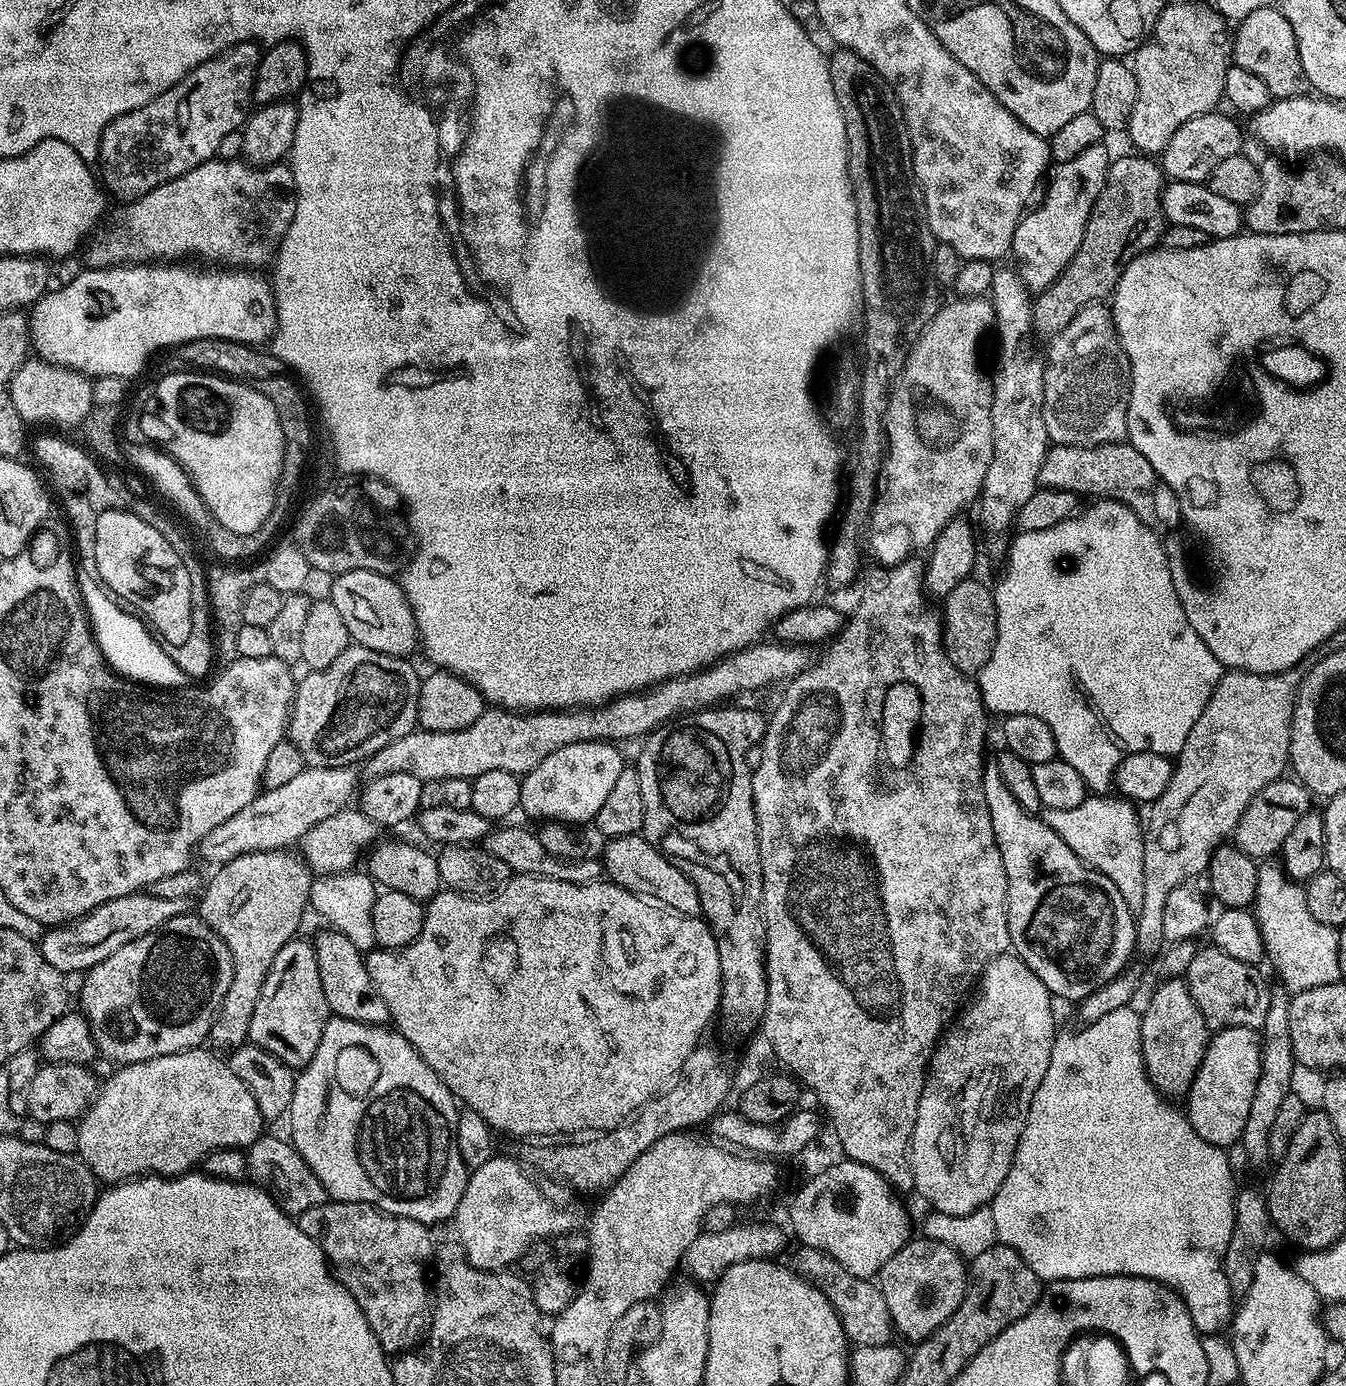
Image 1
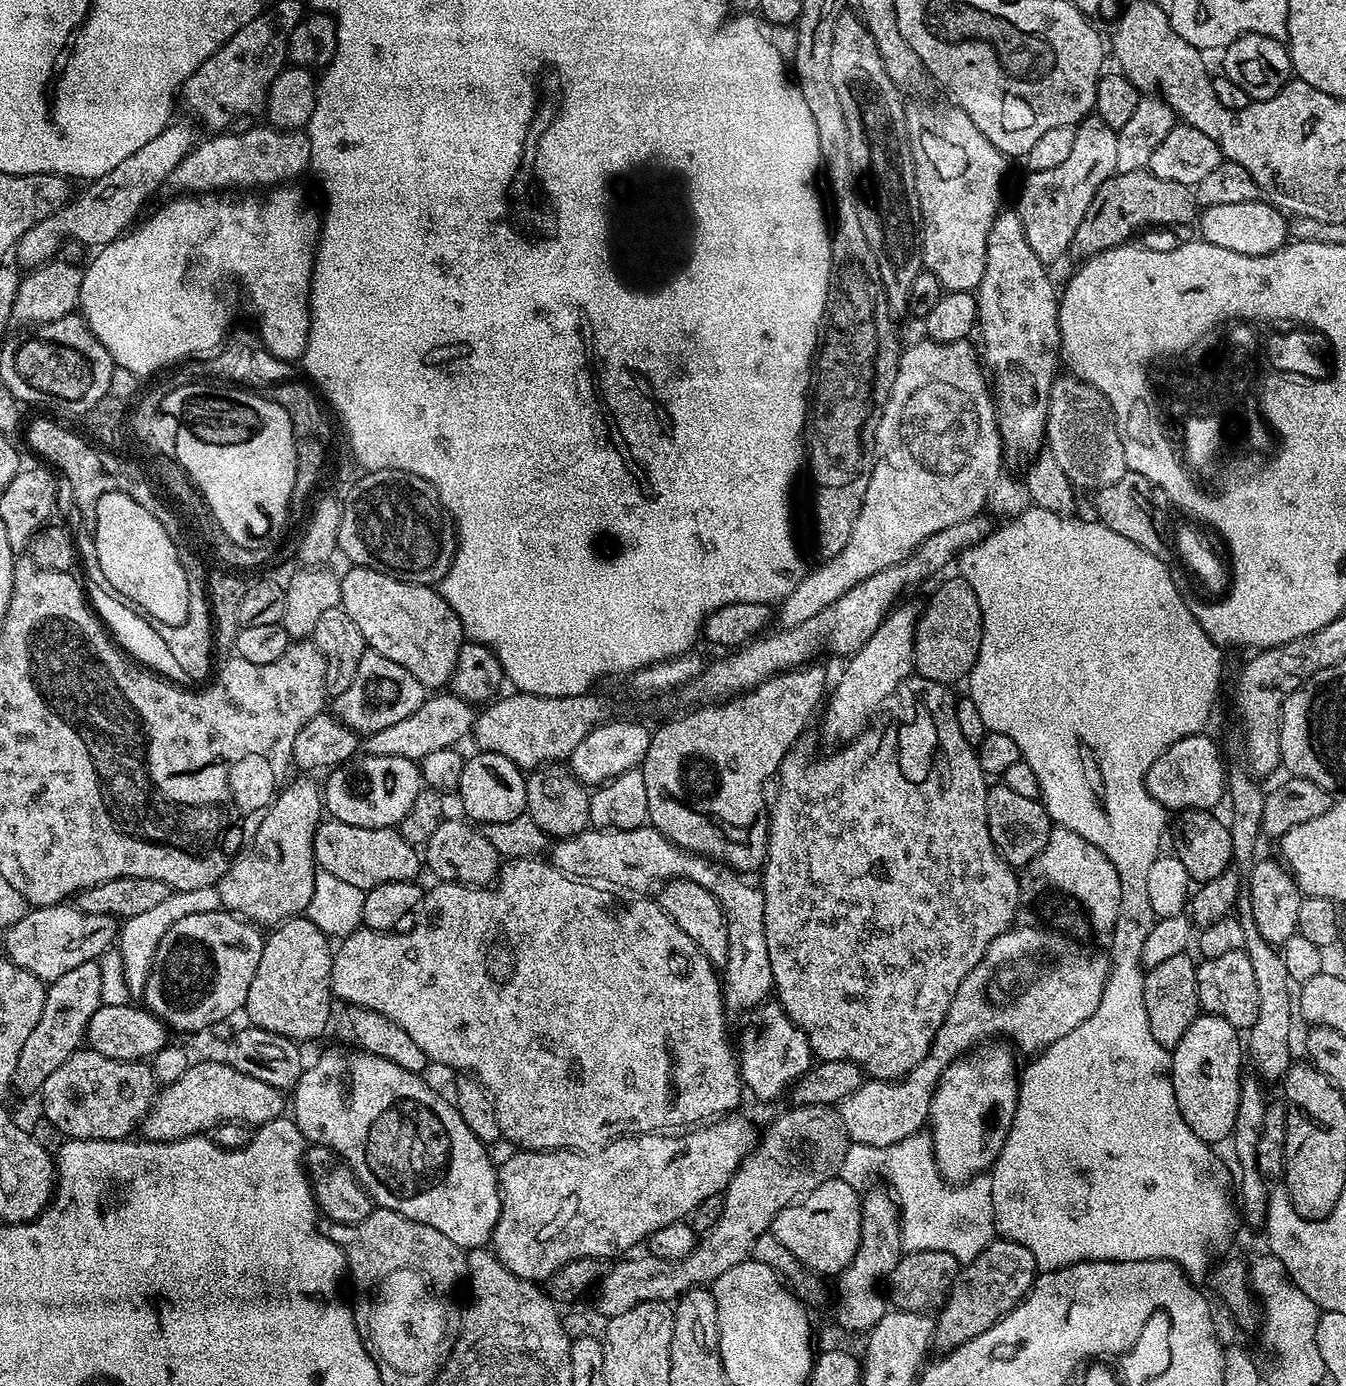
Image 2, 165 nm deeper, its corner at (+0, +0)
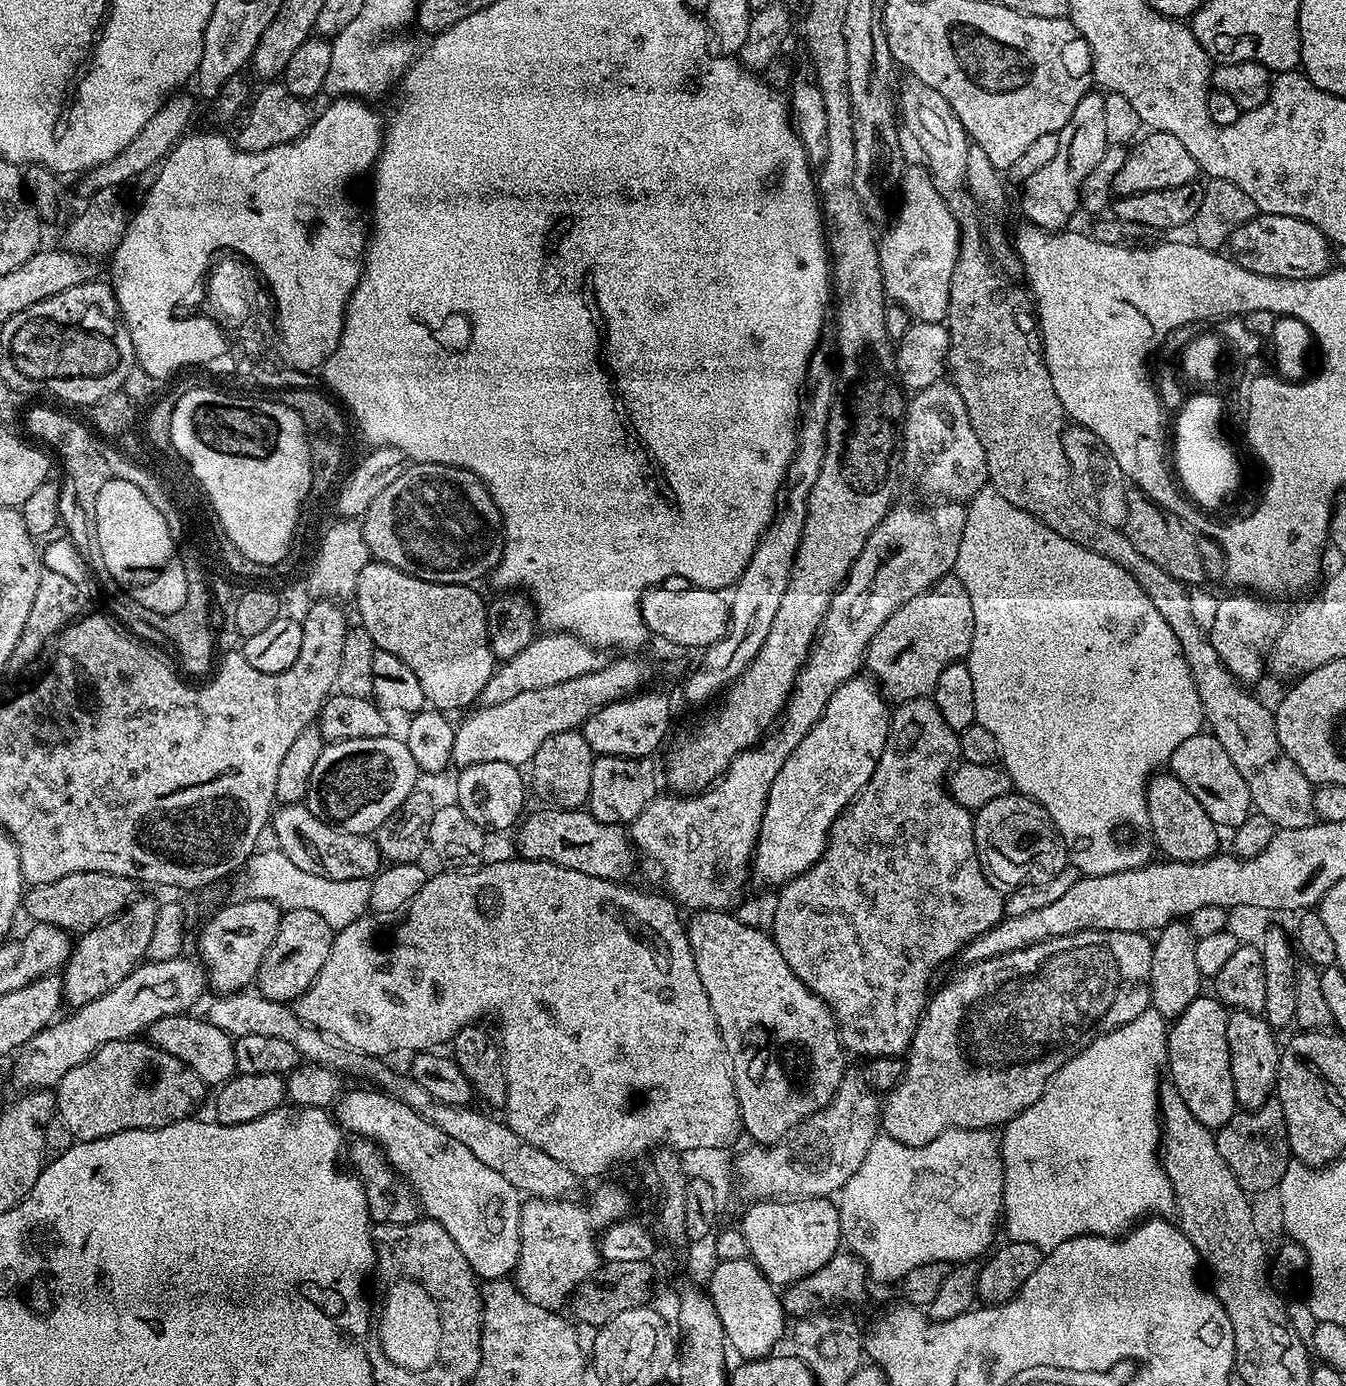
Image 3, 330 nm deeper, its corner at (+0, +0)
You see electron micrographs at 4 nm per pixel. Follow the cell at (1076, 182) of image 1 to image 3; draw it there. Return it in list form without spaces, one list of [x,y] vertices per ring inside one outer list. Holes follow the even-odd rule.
[[[1090,90],[1080,99],[1078,106],[1074,106],[1070,122],[1066,122],[1066,126],[1062,126],[1058,133],[1058,154],[1054,154],[1054,159],[1047,166],[1042,166],[1038,174],[1030,174],[1030,178],[1026,178],[1019,189],[1023,219],[1029,224],[1045,228],[1049,234],[1067,229],[1068,219],[1075,214],[1076,208],[1081,207],[1080,187],[1086,174],[1090,174],[1090,170],[1094,170],[1094,166],[1102,162],[1102,154],[1106,154],[1109,147],[1104,96],[1099,91]]]

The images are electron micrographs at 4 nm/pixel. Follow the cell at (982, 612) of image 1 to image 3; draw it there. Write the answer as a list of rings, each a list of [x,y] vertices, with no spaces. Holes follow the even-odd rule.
[[[949,574],[890,614],[870,642],[866,668],[889,701],[923,700],[936,689],[938,674],[946,666],[961,663],[973,642],[974,606],[970,606],[970,594],[956,575]]]

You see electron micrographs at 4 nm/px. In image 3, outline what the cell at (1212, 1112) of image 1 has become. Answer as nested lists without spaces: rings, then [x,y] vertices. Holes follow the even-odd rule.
[[[1201,994],[1197,996],[1190,1006],[1180,1016],[1171,1021],[1168,1030],[1168,1059],[1166,1072],[1170,1075],[1170,1083],[1176,1087],[1178,1094],[1182,1094],[1182,1102],[1190,1106],[1190,1114],[1198,1118],[1207,1128],[1219,1130],[1230,1117],[1238,1111],[1236,1095],[1234,1094],[1234,1082],[1230,1070],[1230,1050],[1226,1042],[1226,1030],[1228,1029],[1229,1009],[1221,1004],[1215,995]]]

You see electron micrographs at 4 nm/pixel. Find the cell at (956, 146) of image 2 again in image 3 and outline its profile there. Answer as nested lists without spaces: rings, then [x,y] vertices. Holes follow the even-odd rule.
[[[909,167],[899,181],[900,188],[900,213],[891,221],[892,229],[888,237],[883,237],[880,248],[880,265],[884,279],[884,291],[889,301],[901,304],[909,316],[922,322],[941,322],[948,315],[950,306],[950,277],[954,274],[954,262],[958,262],[960,253],[960,227],[950,214],[946,202],[936,193],[936,187],[927,167]]]

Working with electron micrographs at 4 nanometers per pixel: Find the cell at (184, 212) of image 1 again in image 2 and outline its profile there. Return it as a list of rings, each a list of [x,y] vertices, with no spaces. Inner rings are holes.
[[[263,127],[248,128],[245,132],[212,134],[209,140],[201,144],[199,141],[186,158],[174,166],[168,176],[167,187],[173,188],[176,194],[220,194],[225,190],[271,190],[296,182],[304,171],[309,171],[312,163],[307,131]]]

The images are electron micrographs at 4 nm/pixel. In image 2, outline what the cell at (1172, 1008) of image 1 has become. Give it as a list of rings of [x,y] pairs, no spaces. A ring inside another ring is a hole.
[[[1174,954],[1174,958],[1166,958],[1166,962],[1158,962],[1158,966],[1147,969],[1144,977],[1146,1018],[1150,1018],[1150,1034],[1154,1034],[1155,1040],[1163,1048],[1169,1050],[1175,1048],[1178,1038],[1182,1038],[1182,1034],[1186,1034],[1186,1030],[1190,1030],[1190,1022],[1194,1022],[1202,1012],[1198,1002],[1197,961],[1195,959],[1191,960],[1190,957],[1191,955],[1188,954]]]

